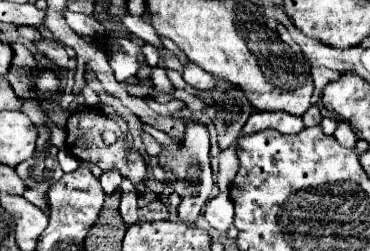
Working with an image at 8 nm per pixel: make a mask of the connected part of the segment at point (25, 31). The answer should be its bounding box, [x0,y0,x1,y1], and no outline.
[18,26,42,42]

